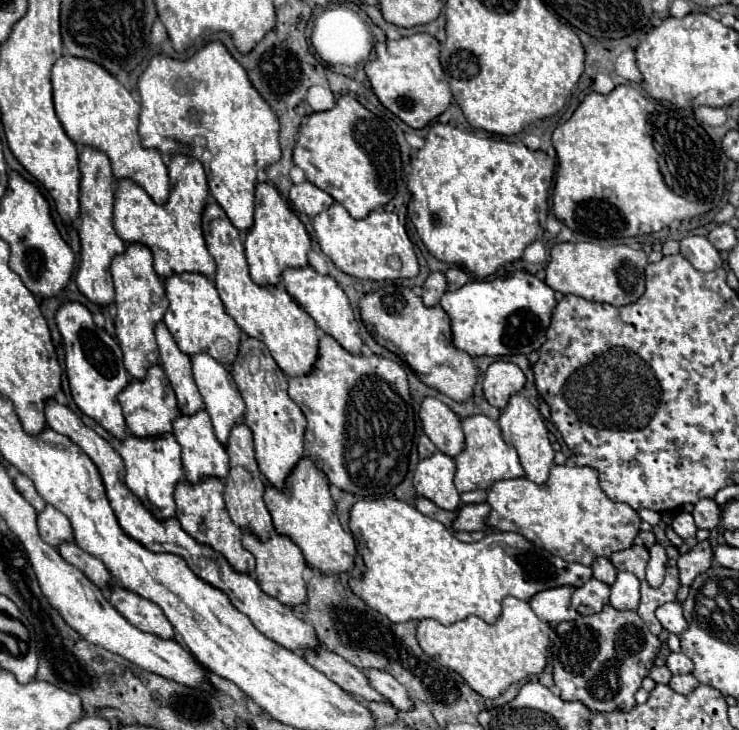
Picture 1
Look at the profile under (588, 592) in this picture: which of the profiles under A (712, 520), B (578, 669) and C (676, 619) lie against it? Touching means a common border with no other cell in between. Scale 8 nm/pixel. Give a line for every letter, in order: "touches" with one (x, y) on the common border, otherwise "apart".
A: apart
B: touches (593, 613)
C: apart

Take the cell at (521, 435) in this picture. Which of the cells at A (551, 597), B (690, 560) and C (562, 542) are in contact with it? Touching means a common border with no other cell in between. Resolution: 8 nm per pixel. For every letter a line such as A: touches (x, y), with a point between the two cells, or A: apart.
A: apart
B: apart
C: touches (539, 483)

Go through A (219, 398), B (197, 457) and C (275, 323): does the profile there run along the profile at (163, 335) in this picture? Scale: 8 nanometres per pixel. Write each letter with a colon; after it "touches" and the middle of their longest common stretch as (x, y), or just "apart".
A: touches (196, 383)
B: touches (192, 413)
C: apart

